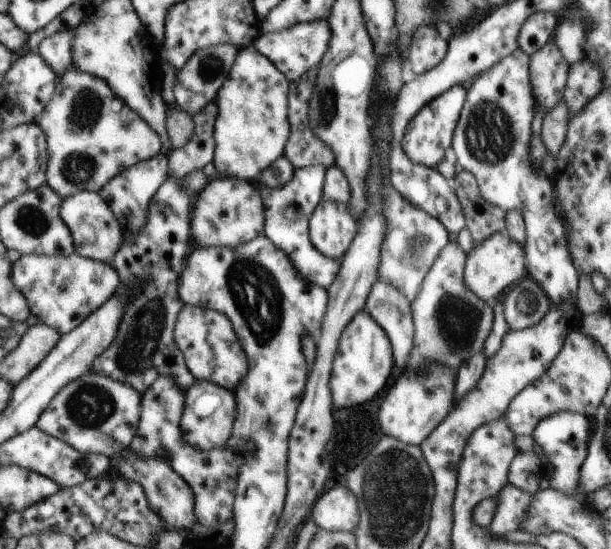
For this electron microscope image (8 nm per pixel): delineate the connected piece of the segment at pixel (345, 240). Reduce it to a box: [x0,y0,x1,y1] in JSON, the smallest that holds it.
[308,201,357,260]

